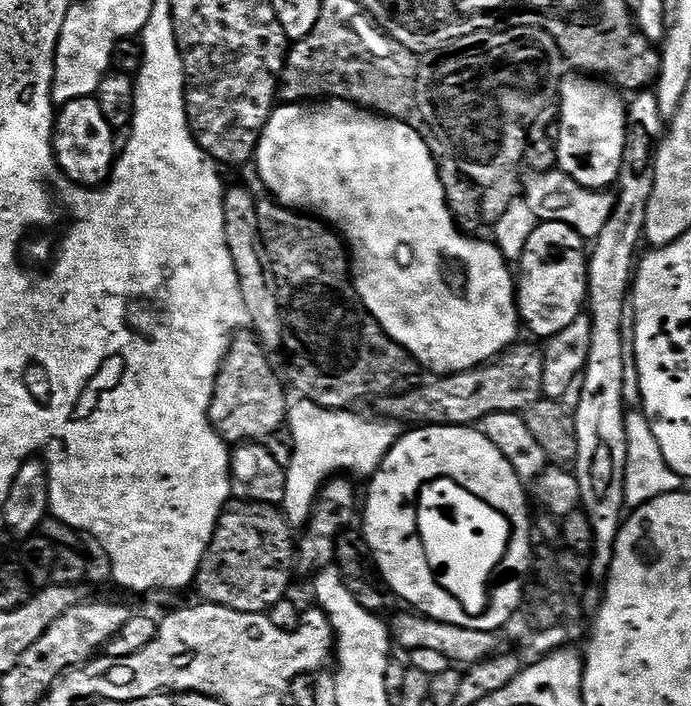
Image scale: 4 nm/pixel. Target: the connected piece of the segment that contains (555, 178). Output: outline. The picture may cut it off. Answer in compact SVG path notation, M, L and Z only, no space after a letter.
M559 170L532 174L529 177L522 184L522 199L530 206L530 210L534 210L537 221L562 222L574 229L585 242L591 242L598 234L602 234L602 226L606 226L612 207L616 205L616 197L611 191L584 188L574 182L574 178Z

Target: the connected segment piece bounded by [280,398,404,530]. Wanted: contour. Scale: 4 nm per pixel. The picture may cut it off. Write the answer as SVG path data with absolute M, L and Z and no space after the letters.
M297 399L289 405L286 426L294 436L294 450L291 462L286 467L286 482L284 498L281 509L289 524L296 530L305 529L308 520L312 516L316 497L319 496L321 488L339 474L360 474L363 478L370 478L376 472L378 466L383 462L386 454L392 449L403 435L403 425L396 420L378 418L372 420L350 410L339 410L318 406L312 400Z

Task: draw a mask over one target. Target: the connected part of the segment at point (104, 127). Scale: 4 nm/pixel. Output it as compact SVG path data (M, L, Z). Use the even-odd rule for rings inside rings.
M95 96L74 98L70 102L59 105L54 116L52 130L52 152L60 171L69 176L73 185L82 188L99 188L108 183L112 174L112 165L118 155L118 144L112 141L114 129L106 117L102 115L102 106L98 106Z

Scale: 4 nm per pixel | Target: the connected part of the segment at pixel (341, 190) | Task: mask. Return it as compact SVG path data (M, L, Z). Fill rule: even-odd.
M324 98L319 102L281 103L273 108L272 116L266 122L256 147L254 165L256 164L256 172L260 175L265 190L268 191L265 193L271 199L277 200L286 208L311 214L339 233L350 249L352 283L356 285L356 292L360 295L366 310L370 310L370 314L382 326L382 330L390 334L394 342L404 347L419 362L421 369L428 371L429 368L430 371L436 372L432 374L450 376L453 372L465 372L471 368L477 368L479 364L486 364L517 343L519 336L516 335L522 332L520 309L516 306L517 281L514 279L513 269L512 272L508 269L511 268L509 261L504 259L504 255L491 239L476 240L480 238L473 238L456 227L442 190L441 169L436 168L436 160L432 157L427 142L412 127L411 123L390 120L386 116L370 112L366 108L361 108L359 104L353 104L351 100Z

